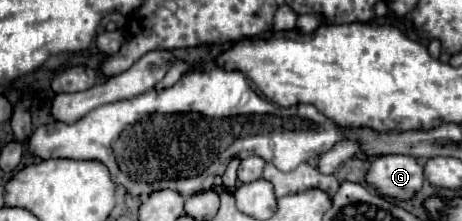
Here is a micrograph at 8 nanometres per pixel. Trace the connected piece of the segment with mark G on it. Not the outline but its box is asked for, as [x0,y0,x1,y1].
[365,156,423,200]

